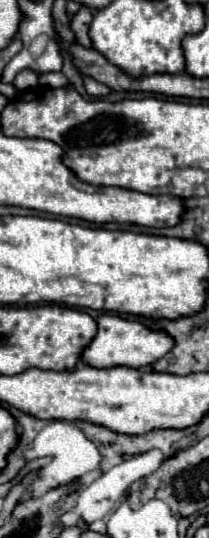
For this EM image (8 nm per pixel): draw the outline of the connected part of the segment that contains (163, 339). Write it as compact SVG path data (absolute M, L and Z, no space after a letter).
M100 315L96 323L98 323L98 331L80 355L80 361L90 367L114 367L114 365L134 367L134 369L148 367L160 357L164 357L174 345L174 341L166 333L152 331L138 321L128 321L118 315Z

